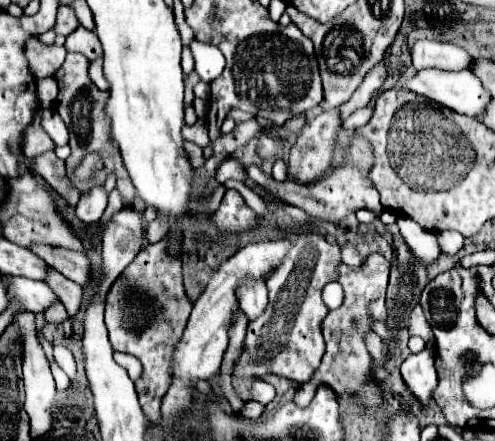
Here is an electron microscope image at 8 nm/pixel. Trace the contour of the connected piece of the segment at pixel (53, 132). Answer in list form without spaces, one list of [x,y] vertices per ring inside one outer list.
[[[42,108],[42,122],[40,124],[48,132],[48,136],[56,142],[56,146],[68,144],[68,130],[54,108]]]

